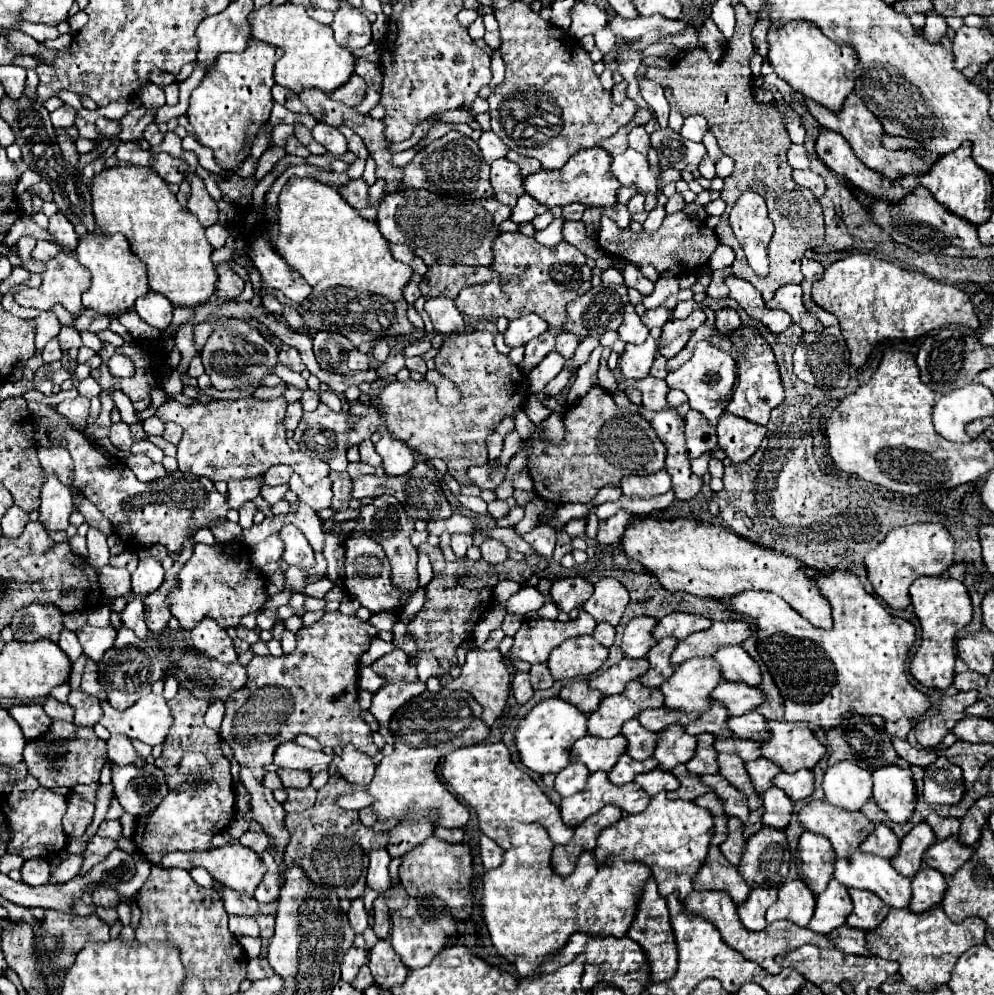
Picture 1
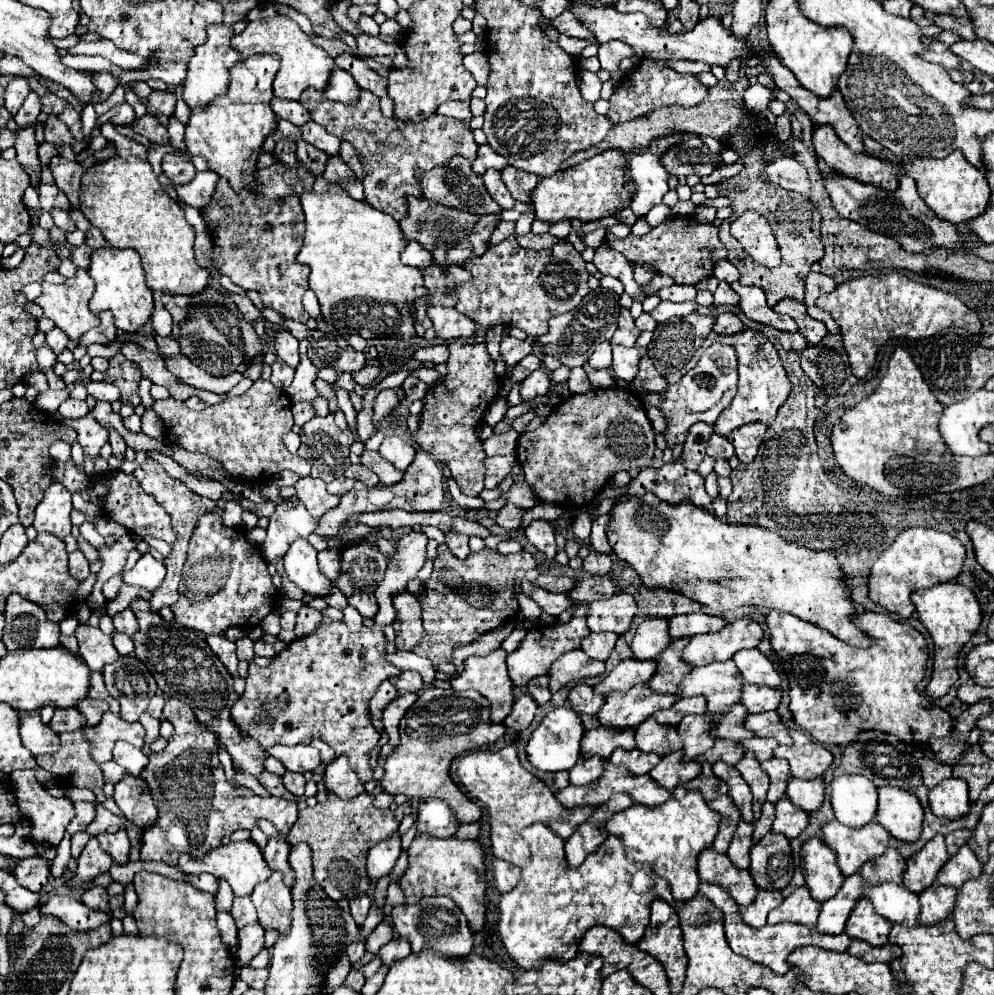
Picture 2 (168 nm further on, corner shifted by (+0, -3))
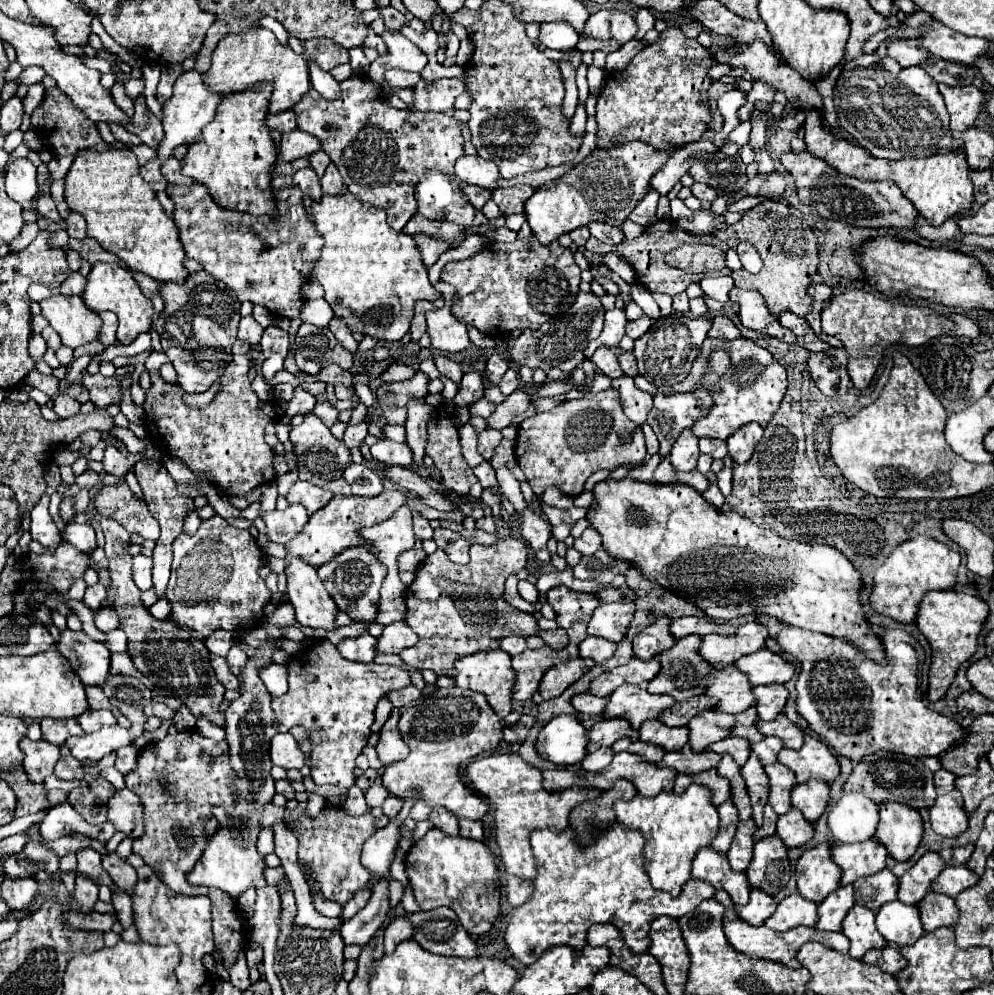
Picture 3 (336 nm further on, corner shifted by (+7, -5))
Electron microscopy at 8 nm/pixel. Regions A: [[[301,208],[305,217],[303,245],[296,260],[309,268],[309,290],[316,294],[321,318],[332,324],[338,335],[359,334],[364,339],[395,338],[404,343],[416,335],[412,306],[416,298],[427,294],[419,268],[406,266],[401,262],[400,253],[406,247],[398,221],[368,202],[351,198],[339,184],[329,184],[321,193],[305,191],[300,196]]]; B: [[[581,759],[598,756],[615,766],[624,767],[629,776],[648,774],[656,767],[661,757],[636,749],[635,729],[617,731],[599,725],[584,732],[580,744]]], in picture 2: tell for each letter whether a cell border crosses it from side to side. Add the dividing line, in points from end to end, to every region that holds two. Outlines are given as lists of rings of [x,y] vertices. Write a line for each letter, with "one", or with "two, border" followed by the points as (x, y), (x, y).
A: one
B: two, border (635, 749), (622, 750), (617, 748), (609, 756), (609, 760)

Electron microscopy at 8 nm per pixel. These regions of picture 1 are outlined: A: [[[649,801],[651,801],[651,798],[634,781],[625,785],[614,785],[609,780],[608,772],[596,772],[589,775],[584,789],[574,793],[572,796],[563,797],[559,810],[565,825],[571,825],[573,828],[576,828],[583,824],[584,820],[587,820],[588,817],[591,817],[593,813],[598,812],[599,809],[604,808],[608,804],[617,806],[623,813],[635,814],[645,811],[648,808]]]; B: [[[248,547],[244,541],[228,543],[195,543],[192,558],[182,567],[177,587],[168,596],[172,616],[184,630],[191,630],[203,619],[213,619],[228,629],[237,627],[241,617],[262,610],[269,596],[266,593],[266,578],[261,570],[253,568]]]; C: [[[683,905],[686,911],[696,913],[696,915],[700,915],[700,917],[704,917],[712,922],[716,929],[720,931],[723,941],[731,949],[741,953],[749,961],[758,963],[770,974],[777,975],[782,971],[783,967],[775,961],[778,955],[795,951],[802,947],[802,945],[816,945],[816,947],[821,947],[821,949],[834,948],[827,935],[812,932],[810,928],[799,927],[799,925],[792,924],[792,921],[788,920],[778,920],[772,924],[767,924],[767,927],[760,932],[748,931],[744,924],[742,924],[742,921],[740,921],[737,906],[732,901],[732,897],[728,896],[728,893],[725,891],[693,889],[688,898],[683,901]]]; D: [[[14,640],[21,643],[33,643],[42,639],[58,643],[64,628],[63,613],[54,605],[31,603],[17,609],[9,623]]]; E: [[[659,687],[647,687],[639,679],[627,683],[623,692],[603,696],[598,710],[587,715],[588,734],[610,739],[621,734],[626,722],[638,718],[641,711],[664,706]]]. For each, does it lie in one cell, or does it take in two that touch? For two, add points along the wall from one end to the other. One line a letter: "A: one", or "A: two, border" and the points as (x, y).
A: one
B: one
C: one
D: one
E: one

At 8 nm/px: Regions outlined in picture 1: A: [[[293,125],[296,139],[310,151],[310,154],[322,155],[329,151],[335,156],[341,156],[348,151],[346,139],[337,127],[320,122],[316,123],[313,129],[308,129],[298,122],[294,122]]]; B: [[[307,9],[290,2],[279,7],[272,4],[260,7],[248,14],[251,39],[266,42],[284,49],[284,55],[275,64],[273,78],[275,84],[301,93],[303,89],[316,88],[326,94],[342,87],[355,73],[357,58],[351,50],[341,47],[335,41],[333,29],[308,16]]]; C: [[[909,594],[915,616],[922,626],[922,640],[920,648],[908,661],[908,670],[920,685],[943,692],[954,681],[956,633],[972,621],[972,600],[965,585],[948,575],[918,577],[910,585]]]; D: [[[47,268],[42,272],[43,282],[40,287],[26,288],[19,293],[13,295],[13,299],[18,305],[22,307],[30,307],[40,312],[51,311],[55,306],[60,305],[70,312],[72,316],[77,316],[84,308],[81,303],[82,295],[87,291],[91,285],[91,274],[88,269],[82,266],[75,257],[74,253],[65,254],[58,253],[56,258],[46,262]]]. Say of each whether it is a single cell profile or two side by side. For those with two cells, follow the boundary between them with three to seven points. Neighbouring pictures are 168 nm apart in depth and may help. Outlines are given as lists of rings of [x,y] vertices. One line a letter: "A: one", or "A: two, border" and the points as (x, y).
A: two, border (311, 129), (311, 136), (327, 150)
B: one
C: one
D: one

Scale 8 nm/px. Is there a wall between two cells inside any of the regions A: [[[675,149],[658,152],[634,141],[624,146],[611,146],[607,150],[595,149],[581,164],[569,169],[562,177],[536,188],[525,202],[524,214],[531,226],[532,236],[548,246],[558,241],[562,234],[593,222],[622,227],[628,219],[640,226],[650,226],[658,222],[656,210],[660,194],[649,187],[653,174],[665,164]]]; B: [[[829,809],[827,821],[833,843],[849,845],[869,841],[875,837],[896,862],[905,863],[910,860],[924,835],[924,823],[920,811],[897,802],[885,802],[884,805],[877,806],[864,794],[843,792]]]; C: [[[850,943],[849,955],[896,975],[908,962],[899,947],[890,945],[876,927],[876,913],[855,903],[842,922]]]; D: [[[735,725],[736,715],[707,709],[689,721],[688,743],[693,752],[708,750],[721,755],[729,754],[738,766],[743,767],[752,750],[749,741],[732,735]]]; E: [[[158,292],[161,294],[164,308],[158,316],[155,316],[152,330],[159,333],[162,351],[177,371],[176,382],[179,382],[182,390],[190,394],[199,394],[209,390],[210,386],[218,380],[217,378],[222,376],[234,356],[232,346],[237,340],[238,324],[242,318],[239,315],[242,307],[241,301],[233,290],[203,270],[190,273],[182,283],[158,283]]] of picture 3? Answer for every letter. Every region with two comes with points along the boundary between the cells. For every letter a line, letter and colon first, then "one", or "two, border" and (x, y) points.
A: two, border (650, 189), (636, 203), (628, 214), (628, 218)
B: two, border (880, 806), (878, 808), (879, 818), (874, 836)
C: two, border (888, 944), (882, 948), (869, 949), (862, 958)
D: two, border (732, 735), (714, 741), (707, 749)
E: one

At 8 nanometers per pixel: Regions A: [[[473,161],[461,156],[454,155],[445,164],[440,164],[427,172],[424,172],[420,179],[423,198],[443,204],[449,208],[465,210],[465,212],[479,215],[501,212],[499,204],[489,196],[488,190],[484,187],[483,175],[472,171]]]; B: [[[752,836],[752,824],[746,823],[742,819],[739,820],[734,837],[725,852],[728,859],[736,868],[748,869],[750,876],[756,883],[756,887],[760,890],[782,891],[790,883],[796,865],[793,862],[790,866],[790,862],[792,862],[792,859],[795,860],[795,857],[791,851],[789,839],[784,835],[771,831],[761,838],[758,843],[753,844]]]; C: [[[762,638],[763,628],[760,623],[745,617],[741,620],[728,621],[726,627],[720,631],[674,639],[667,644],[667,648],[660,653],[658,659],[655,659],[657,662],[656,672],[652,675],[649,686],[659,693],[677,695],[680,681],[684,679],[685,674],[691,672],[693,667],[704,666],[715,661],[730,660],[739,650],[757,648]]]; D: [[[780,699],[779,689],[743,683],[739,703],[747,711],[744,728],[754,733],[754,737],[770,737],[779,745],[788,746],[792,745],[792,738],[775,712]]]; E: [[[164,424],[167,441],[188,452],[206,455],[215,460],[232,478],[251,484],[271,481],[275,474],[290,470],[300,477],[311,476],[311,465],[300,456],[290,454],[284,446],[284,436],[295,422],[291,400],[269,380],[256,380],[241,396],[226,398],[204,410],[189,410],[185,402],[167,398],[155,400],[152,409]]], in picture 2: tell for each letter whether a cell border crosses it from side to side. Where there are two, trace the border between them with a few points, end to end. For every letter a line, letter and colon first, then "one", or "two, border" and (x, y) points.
A: one
B: two, border (753, 844), (748, 851), (748, 868)
C: two, border (689, 637), (688, 642), (681, 650), (680, 658), (685, 663), (693, 666)
D: two, border (774, 711), (768, 710), (747, 715)
E: one

